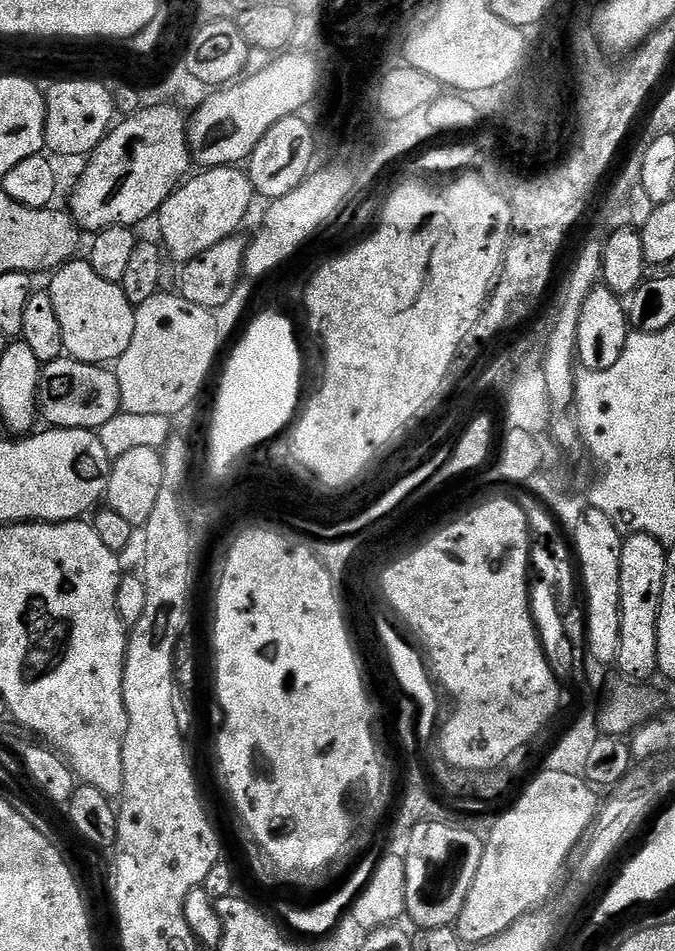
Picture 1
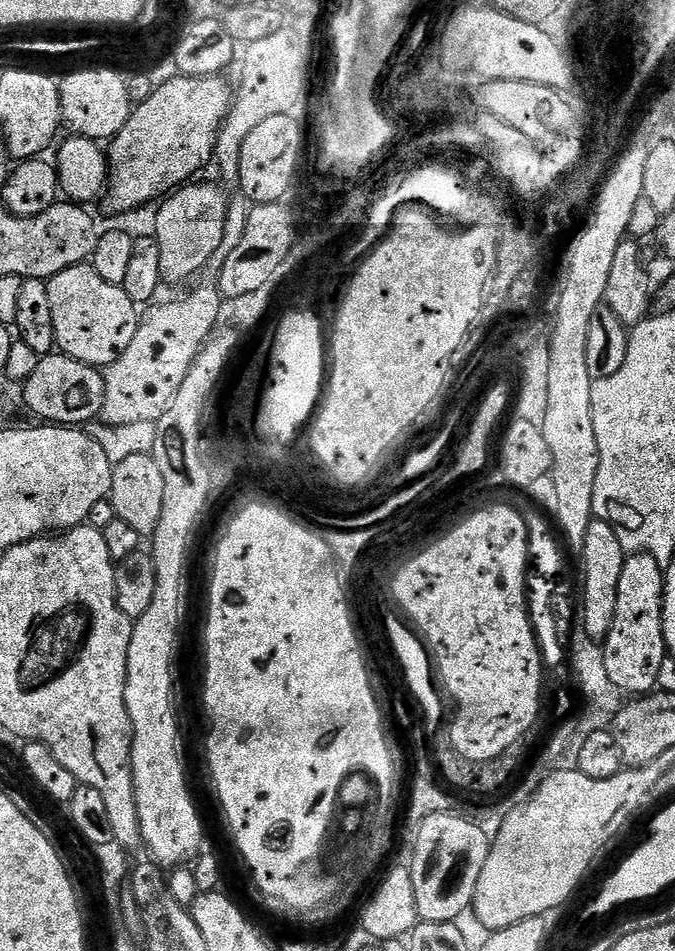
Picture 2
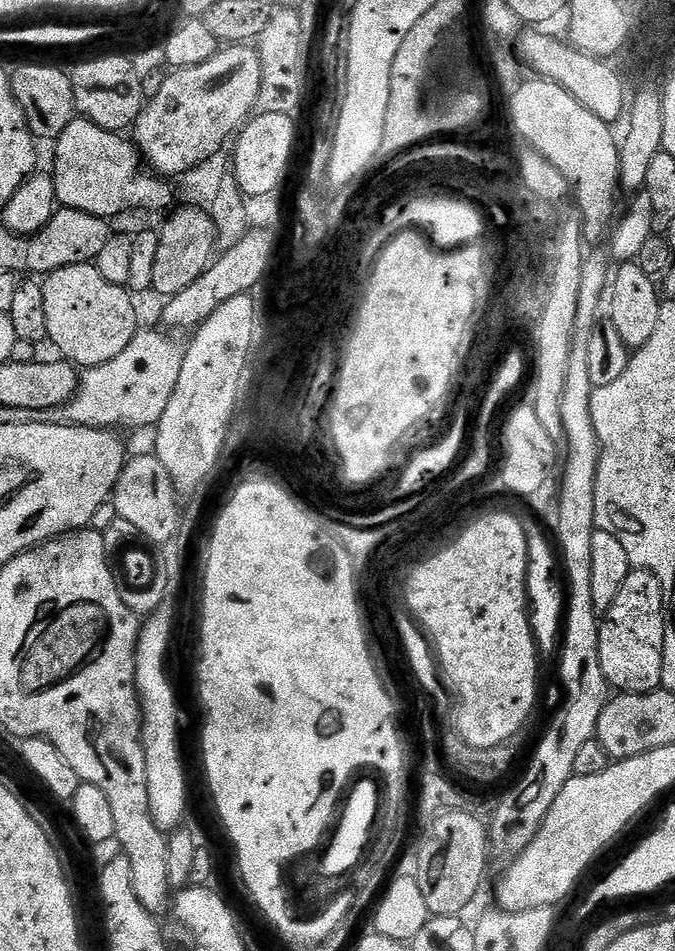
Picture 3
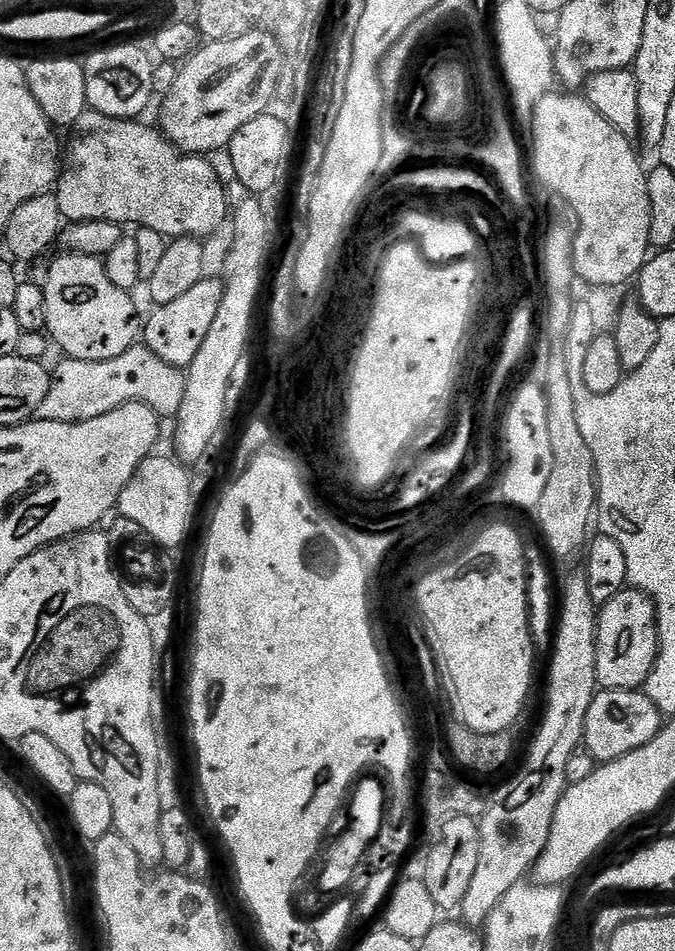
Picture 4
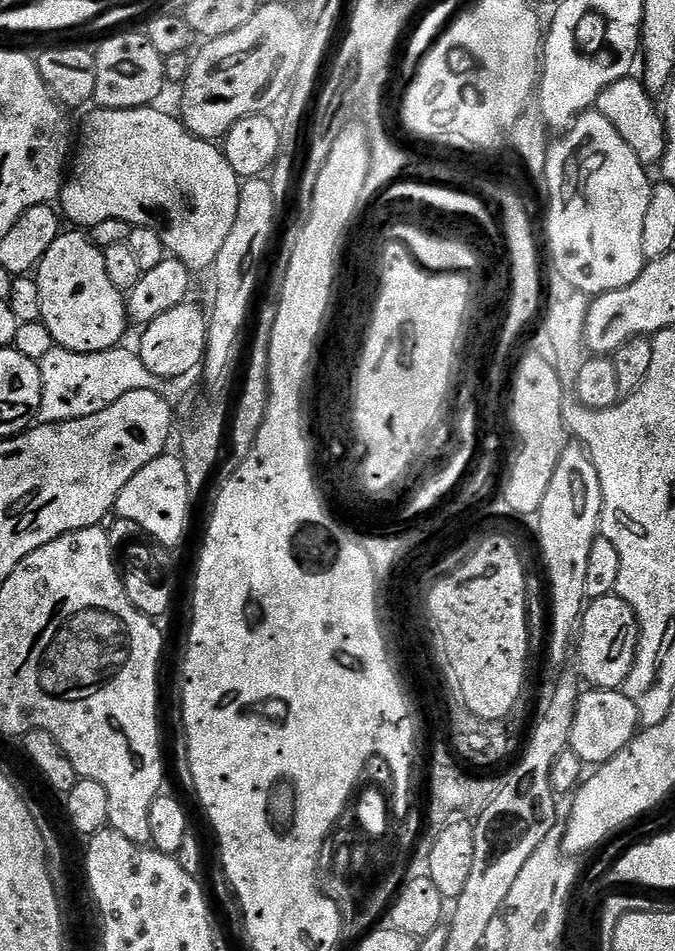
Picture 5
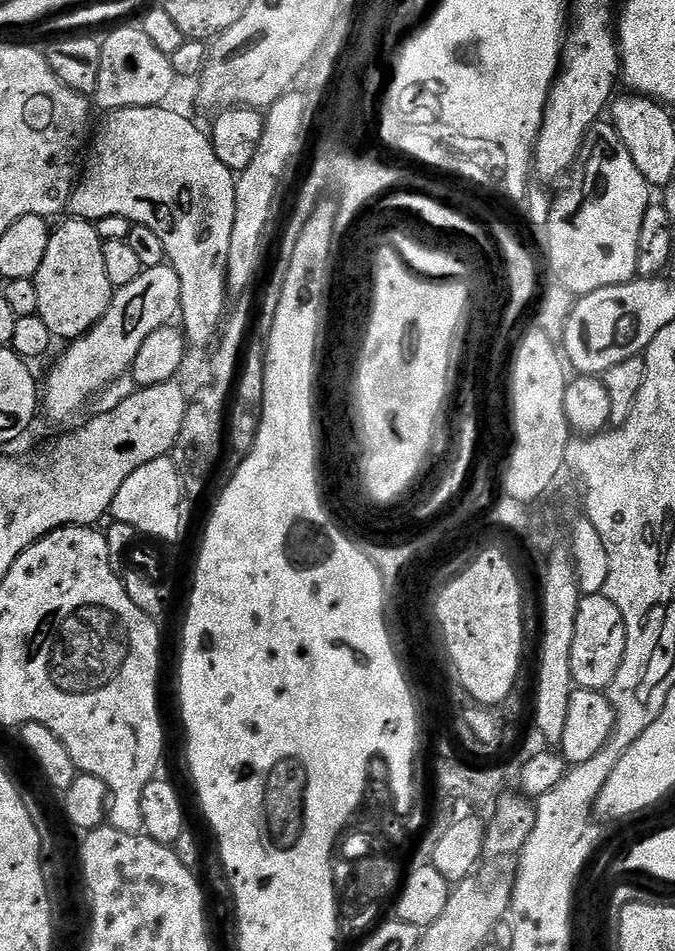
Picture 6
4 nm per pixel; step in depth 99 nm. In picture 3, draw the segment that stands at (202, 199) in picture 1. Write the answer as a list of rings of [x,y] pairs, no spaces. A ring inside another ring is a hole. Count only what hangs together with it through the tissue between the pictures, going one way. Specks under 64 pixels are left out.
[[[200,206],[177,207],[172,217],[159,229],[158,258],[154,262],[153,293],[171,298],[190,286],[209,268],[216,248],[216,230],[212,217]]]

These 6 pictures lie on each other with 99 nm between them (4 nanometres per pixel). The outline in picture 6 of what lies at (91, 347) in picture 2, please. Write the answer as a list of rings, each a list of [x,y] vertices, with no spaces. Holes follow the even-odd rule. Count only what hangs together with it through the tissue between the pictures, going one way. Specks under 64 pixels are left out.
[[[68,218],[65,224],[51,229],[46,258],[42,258],[42,266],[38,266],[38,274],[34,277],[38,290],[38,310],[36,315],[50,326],[53,337],[64,339],[64,342],[77,340],[85,336],[94,325],[106,314],[114,295],[110,278],[106,278],[106,262],[102,259],[104,241],[101,240],[95,223],[91,220]]]

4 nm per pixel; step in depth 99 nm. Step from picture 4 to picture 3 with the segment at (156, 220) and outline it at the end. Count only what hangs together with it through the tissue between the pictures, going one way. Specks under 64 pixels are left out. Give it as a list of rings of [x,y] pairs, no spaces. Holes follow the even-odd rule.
[[[74,118],[70,126],[62,130],[54,142],[54,179],[56,198],[63,207],[105,218],[115,218],[124,212],[147,210],[148,207],[173,207],[172,200],[168,197],[172,192],[168,185],[171,183],[146,170],[140,149],[126,137],[127,135],[111,132],[83,118]]]

